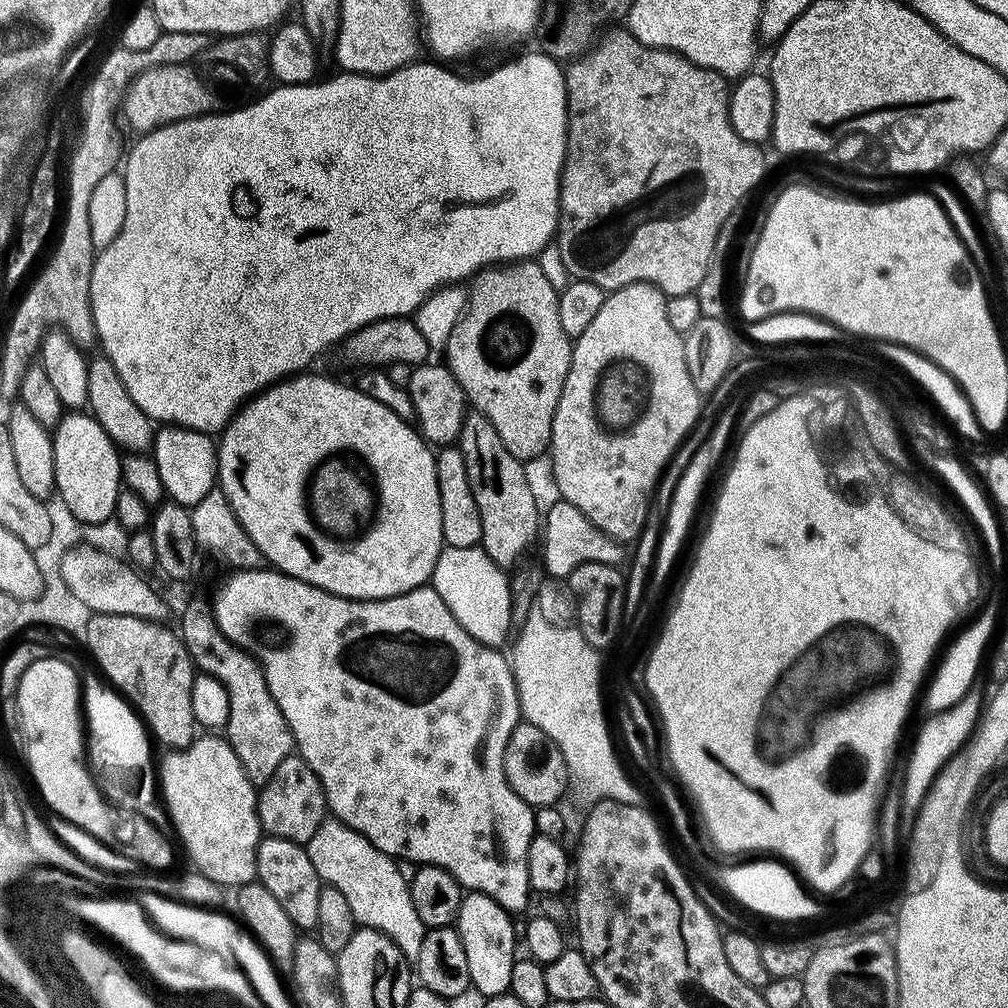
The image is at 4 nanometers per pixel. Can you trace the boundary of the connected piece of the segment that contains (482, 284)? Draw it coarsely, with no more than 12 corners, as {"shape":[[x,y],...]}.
{"shape":[[535,259],[481,268],[446,347],[520,461],[549,451],[572,361]]}

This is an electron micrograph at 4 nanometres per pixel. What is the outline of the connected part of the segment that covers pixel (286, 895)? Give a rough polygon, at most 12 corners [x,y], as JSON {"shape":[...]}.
{"shape":[[265,835],[256,880],[297,929],[315,929],[322,881],[303,844]]}

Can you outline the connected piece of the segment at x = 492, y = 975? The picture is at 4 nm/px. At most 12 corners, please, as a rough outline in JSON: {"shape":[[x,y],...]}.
{"shape":[[465,893],[454,927],[481,997],[510,989],[511,915]]}

